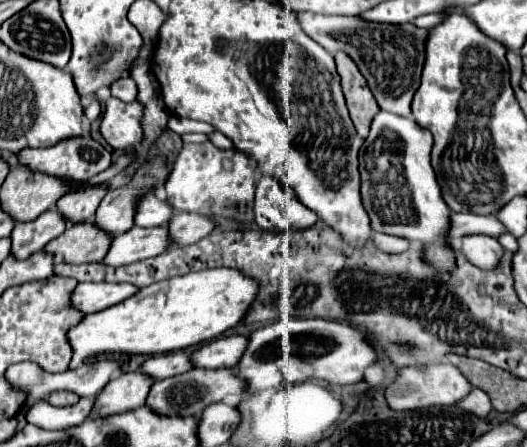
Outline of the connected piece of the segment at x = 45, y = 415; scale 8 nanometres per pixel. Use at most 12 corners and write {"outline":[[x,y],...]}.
{"outline":[[94,399],[72,407],[44,401],[26,413],[40,429],[70,429],[86,421]]}

